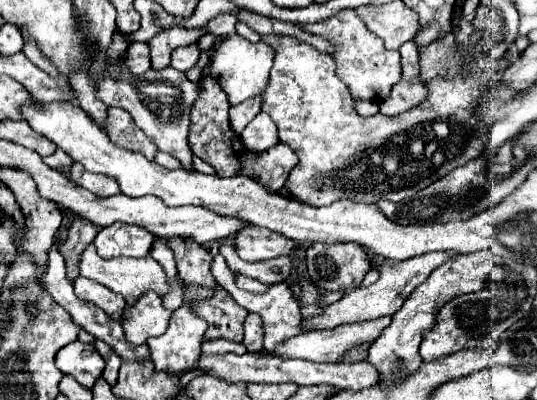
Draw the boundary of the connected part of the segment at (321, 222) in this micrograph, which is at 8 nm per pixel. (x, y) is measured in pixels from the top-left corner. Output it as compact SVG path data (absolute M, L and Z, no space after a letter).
M54 101L44 103L44 111L24 111L24 119L30 123L34 131L48 137L50 141L58 143L60 149L64 149L74 161L82 163L88 171L108 175L118 181L120 191L128 197L142 197L142 195L156 195L160 197L168 207L176 205L198 205L204 209L214 211L216 215L234 217L250 225L266 227L274 233L280 233L288 239L294 239L298 243L338 243L338 241L356 241L362 247L370 249L374 255L382 255L386 259L404 261L416 255L432 253L432 251L456 251L456 253L474 253L482 249L490 249L490 245L496 239L496 217L494 209L484 211L480 215L474 215L468 221L456 221L456 223L432 223L432 225L396 225L390 219L386 219L376 205L370 203L356 203L350 199L340 199L328 207L310 207L296 199L284 197L280 193L272 193L260 183L256 183L252 177L236 175L236 177L214 177L214 175L202 175L198 171L184 171L174 169L168 171L160 167L154 161L148 161L140 153L132 153L126 149L116 147L108 135L76 107L76 103L68 101Z

